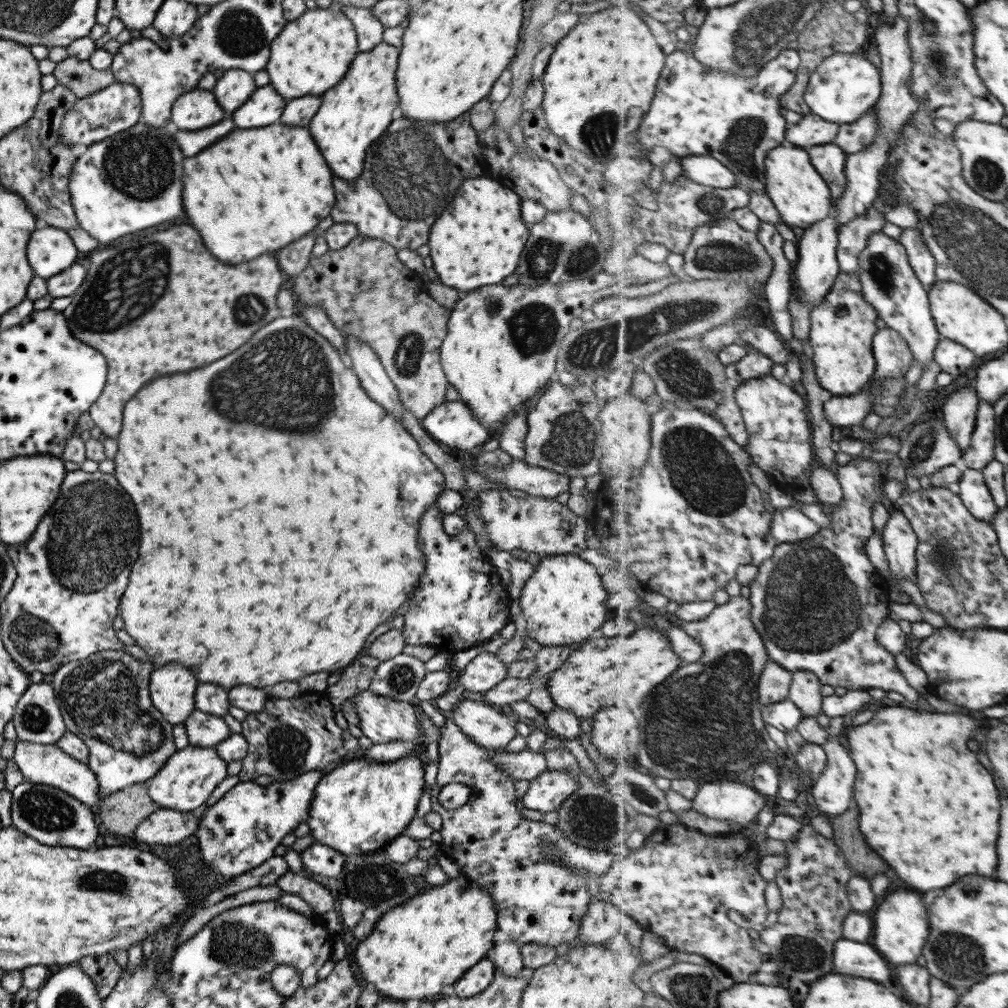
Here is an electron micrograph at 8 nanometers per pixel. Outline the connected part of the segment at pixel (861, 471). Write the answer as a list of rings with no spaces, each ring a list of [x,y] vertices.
[[[868,457],[868,459],[853,458],[846,465],[836,467],[838,474],[838,479],[840,480],[842,487],[844,488],[844,500],[839,505],[831,506],[828,509],[830,515],[831,524],[825,528],[822,527],[820,533],[817,533],[812,539],[800,540],[797,543],[781,543],[775,547],[774,555],[768,558],[760,567],[759,574],[755,581],[750,584],[750,600],[753,605],[752,619],[756,624],[757,630],[764,637],[766,647],[768,648],[768,655],[771,660],[775,661],[779,665],[783,666],[785,669],[790,671],[809,671],[813,672],[823,684],[829,684],[833,686],[842,686],[843,688],[851,690],[869,690],[869,689],[882,689],[887,692],[893,690],[893,692],[901,692],[907,700],[913,700],[917,702],[919,700],[919,694],[913,686],[909,686],[907,678],[901,674],[901,670],[897,668],[896,656],[890,653],[878,639],[877,633],[884,623],[884,620],[889,616],[889,604],[891,600],[892,590],[890,589],[890,584],[887,583],[885,578],[877,573],[877,568],[871,564],[867,552],[865,552],[865,542],[873,536],[875,528],[873,528],[873,504],[879,502],[879,496],[875,492],[875,484],[879,484],[881,479],[885,479],[885,471],[881,472],[879,467],[879,462],[873,461]]]

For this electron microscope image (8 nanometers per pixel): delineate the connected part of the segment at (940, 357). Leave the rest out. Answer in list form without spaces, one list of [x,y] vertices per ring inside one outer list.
[[[945,337],[936,346],[935,359],[941,365],[943,372],[947,372],[955,378],[955,376],[967,372],[975,364],[977,356],[965,345]]]

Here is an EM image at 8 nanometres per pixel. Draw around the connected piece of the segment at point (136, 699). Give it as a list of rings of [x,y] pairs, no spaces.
[[[103,650],[57,668],[53,672],[52,687],[65,730],[77,736],[88,749],[85,764],[98,780],[99,798],[133,783],[147,783],[161,765],[176,751],[172,742],[172,725],[150,702],[149,674],[153,666],[139,661],[121,650]]]

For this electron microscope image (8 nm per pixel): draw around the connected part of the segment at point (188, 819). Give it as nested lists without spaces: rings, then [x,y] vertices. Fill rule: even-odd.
[[[160,808],[137,825],[137,828],[134,830],[135,838],[137,838],[137,844],[147,844],[147,846],[142,846],[144,848],[153,848],[149,844],[169,844],[169,846],[179,844],[179,842],[194,834],[197,828],[197,821],[191,812],[178,812],[167,808]]]

